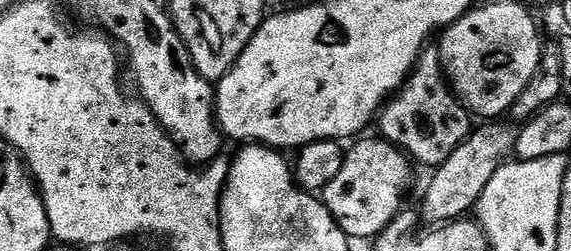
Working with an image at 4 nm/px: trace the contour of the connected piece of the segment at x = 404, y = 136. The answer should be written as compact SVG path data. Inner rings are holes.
M434 47L422 50L409 76L386 101L376 117L381 140L391 141L411 162L419 166L430 165L429 167L443 165L448 155L452 155L452 151L456 151L456 147L464 143L464 139L472 132L470 121L472 122L472 114L455 97L454 90L450 88L446 75L442 72L438 50Z

